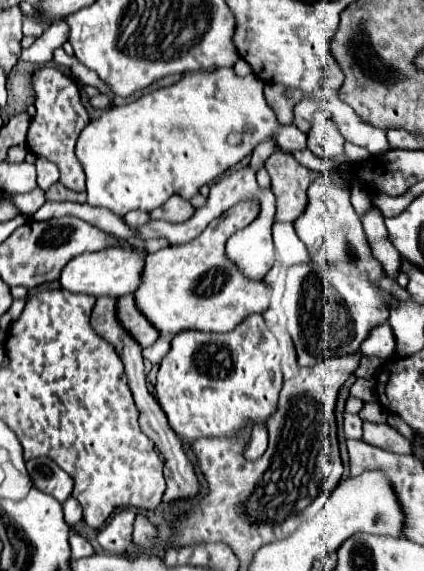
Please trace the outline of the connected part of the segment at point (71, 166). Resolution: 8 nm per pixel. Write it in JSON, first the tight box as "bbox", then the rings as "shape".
{"bbox":[26,67,90,191],"shape":[[[44,67],[32,77],[32,85],[36,89],[36,117],[30,123],[26,145],[28,149],[58,165],[60,169],[60,183],[72,191],[84,191],[84,171],[78,169],[78,159],[74,155],[74,147],[78,141],[78,133],[88,125],[90,117],[86,107],[82,105],[78,85],[56,67]]]}

